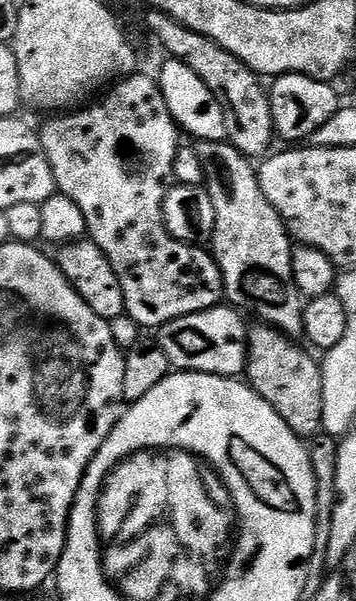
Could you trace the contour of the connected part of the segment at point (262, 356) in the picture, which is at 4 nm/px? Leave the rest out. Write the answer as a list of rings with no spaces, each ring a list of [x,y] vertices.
[[[256,326],[247,332],[249,362],[245,368],[246,382],[271,406],[271,410],[279,414],[280,419],[286,421],[290,434],[303,441],[310,440],[323,431],[323,368],[320,360],[314,359],[306,346],[298,347],[299,343],[294,338],[278,328]]]

